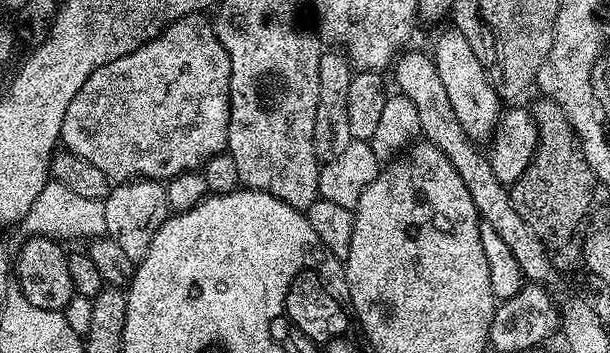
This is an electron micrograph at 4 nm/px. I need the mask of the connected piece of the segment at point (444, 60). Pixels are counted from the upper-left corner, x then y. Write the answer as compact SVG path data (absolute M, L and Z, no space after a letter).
M449 29L440 31L430 48L432 60L436 63L438 77L442 77L442 85L446 89L446 97L450 97L450 105L462 129L474 141L491 140L502 114L502 100L496 92L496 85L488 77L488 71L480 64L480 58L474 53L470 41L461 31Z

